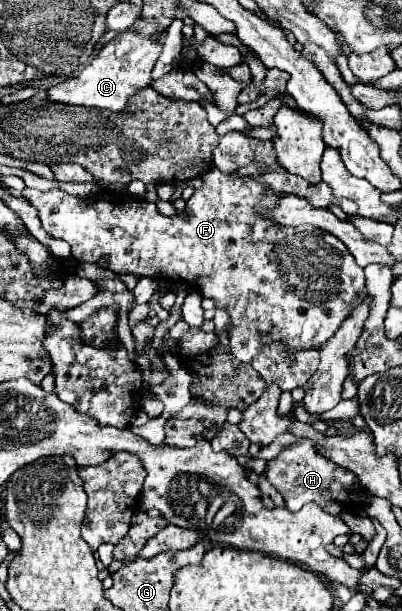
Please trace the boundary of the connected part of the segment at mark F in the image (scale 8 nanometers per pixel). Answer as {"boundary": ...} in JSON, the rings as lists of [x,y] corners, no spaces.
{"boundary":[[[210,168],[210,172],[206,172],[206,176],[200,176],[200,178],[202,178],[202,186],[186,202],[186,210],[184,210],[186,218],[182,214],[166,218],[158,212],[154,202],[148,202],[146,198],[132,198],[132,196],[120,194],[120,192],[98,192],[92,198],[76,198],[76,196],[70,196],[70,194],[66,194],[62,190],[56,190],[56,188],[48,190],[48,192],[40,192],[40,190],[34,190],[34,188],[24,188],[22,198],[26,198],[38,210],[38,218],[42,218],[42,228],[50,236],[66,240],[72,246],[72,256],[78,258],[80,262],[98,262],[100,258],[106,258],[114,272],[128,272],[128,274],[138,274],[138,276],[148,276],[148,278],[166,279],[166,281],[180,280],[182,282],[184,280],[184,282],[196,286],[202,292],[204,298],[212,298],[216,302],[216,308],[224,308],[230,316],[230,352],[236,360],[248,364],[262,350],[262,346],[270,344],[270,342],[282,342],[282,344],[286,344],[286,348],[290,352],[320,348],[330,336],[334,336],[338,326],[348,316],[350,304],[356,300],[356,292],[364,288],[364,282],[366,282],[364,280],[364,270],[354,262],[354,258],[350,256],[350,252],[344,248],[344,244],[340,240],[332,238],[330,244],[324,242],[324,232],[322,230],[312,226],[284,228],[279,223],[266,218],[264,196],[266,196],[266,190],[272,190],[272,188],[266,188],[266,186],[262,186],[262,184],[250,180],[250,178],[232,178],[230,174],[220,172],[218,168]]]}

